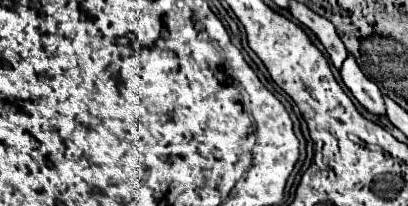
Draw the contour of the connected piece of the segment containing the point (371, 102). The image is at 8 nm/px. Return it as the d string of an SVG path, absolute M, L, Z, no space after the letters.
M349 54L347 62L343 62L341 66L341 78L345 82L345 86L353 92L353 96L373 114L385 114L385 106L383 106L383 96L377 88L375 82L371 82L361 68L357 66L355 58Z

